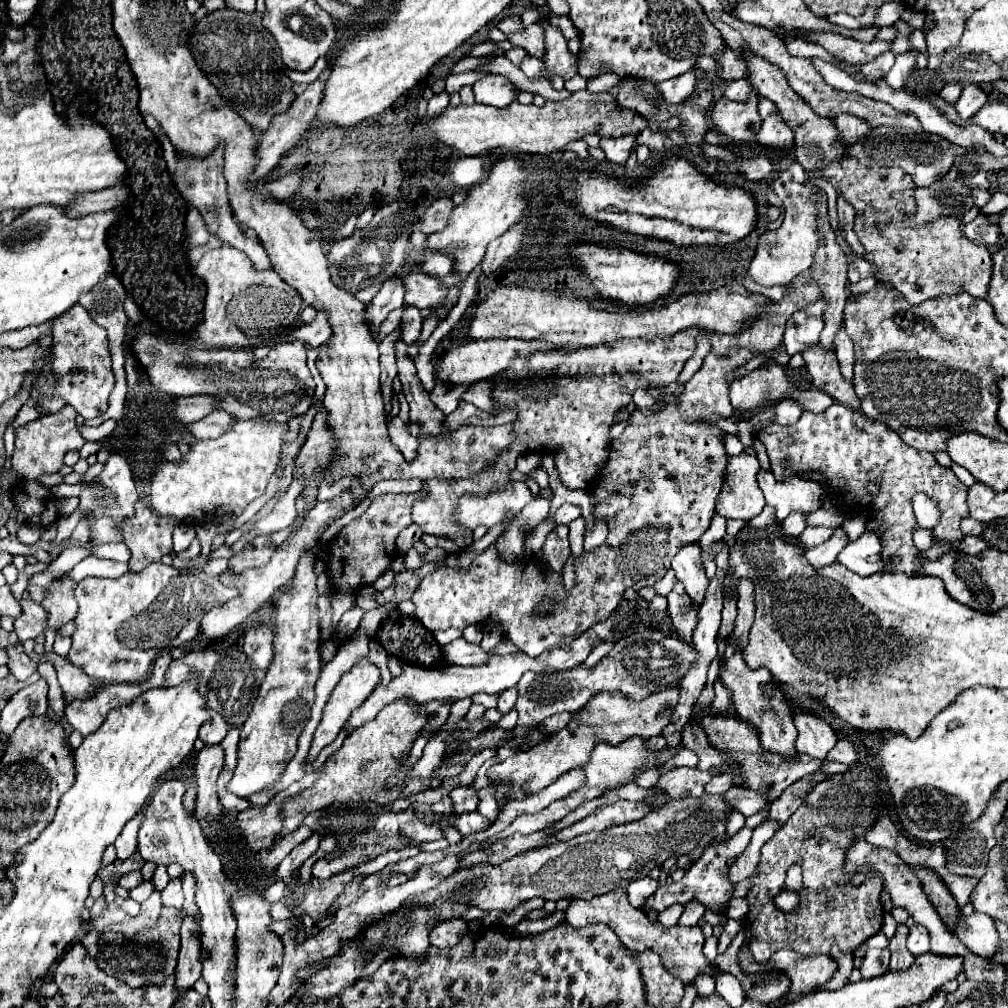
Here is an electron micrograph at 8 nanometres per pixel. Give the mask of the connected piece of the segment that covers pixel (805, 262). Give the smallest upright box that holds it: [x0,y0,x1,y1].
[748,164,820,286]

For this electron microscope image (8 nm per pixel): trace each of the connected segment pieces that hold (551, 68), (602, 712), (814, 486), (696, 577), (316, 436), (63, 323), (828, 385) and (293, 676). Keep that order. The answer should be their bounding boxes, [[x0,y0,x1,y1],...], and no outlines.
[[538,20,578,80],[490,688,678,800],[756,468,824,522],[672,544,710,606],[294,410,336,478],[50,304,114,418],[804,344,860,410],[228,550,320,798]]

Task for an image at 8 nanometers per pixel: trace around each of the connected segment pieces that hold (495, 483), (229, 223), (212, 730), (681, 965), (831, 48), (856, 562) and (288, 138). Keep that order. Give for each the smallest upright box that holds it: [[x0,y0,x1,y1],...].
[[412,326,710,548],[176,146,272,270],[198,712,228,744],[566,888,720,984],[804,32,890,64],[838,530,884,576],[248,78,324,182]]

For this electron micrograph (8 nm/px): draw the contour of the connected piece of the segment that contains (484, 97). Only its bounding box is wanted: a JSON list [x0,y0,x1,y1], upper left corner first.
[474,74,518,108]

